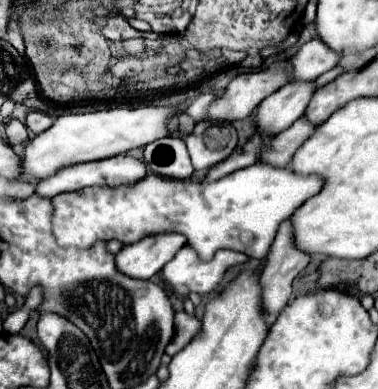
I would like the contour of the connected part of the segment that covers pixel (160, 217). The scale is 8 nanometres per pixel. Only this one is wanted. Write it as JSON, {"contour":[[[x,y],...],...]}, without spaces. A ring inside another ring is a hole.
{"contour":[[[252,164],[250,168],[236,170],[220,180],[214,182],[192,182],[192,180],[172,180],[164,178],[158,174],[146,174],[142,180],[130,184],[130,186],[86,186],[84,190],[74,190],[74,192],[64,192],[52,198],[52,232],[58,240],[60,246],[70,246],[70,248],[80,248],[86,250],[94,246],[98,240],[108,242],[108,240],[118,240],[124,246],[134,244],[150,234],[166,234],[166,232],[176,232],[186,236],[186,244],[196,250],[200,260],[210,260],[218,250],[230,248],[236,252],[246,254],[248,258],[258,258],[264,260],[276,230],[280,222],[288,220],[292,212],[302,206],[310,196],[314,196],[322,188],[322,180],[318,176],[296,176],[290,172],[290,168],[274,170],[272,166],[266,164]]]}

